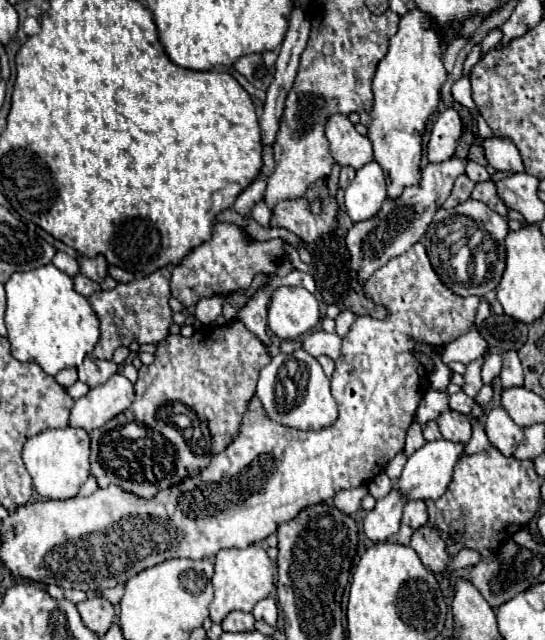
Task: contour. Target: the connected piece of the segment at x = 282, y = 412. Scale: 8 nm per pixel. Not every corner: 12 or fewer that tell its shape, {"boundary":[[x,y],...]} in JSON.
{"boundary":[[304,349],[272,357],[256,395],[302,431],[338,417],[330,379]]}

